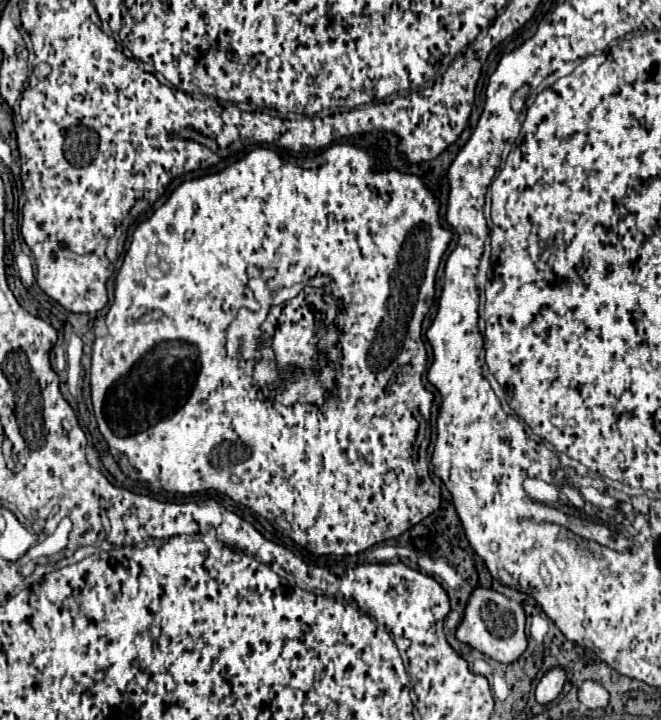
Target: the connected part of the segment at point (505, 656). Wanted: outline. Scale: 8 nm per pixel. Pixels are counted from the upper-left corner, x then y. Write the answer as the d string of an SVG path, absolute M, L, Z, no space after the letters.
M477 587L471 591L469 601L465 605L461 623L455 631L455 637L461 643L471 645L473 649L489 655L491 659L499 663L513 663L523 655L527 649L527 637L525 637L525 611L521 603L505 597L503 593L487 587Z

